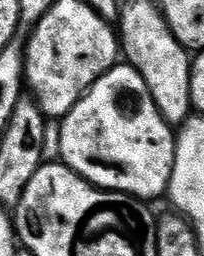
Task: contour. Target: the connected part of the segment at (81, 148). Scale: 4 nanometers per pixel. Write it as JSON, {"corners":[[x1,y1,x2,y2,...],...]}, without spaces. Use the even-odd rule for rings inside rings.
{"corners":[[116,64,107,74,88,88,83,99,61,119,59,158,70,170,76,170,86,182,100,190,116,190,122,194,132,194,140,200,152,200,168,193,171,173,175,163,176,131,157,112,145,80,126,64]]}

